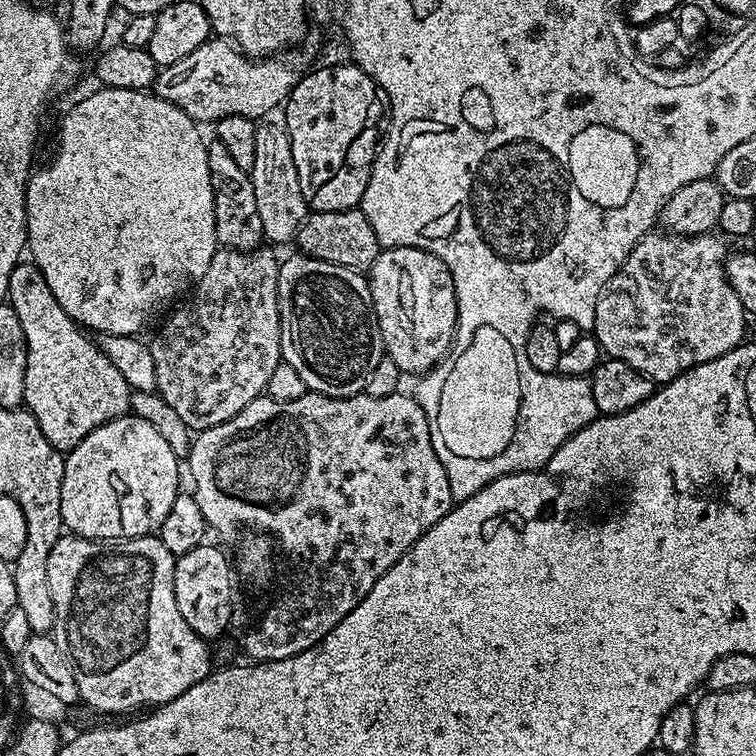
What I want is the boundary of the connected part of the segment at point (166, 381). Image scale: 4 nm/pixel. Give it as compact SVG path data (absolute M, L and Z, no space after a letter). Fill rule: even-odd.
M268 246L251 250L217 247L206 274L191 289L188 301L150 340L154 354L156 392L182 418L189 430L213 428L238 414L267 389L274 366L282 362L282 326L278 314L280 260Z

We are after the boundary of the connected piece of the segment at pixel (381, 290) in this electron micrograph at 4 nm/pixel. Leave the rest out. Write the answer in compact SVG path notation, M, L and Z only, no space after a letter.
M385 248L372 263L370 283L385 353L400 367L401 373L429 372L444 359L456 333L456 291L450 278L450 270L446 270L446 266L436 255L421 248Z

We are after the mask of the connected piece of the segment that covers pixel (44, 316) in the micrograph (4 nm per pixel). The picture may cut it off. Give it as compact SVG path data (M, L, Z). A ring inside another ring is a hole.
M21 262L12 271L7 303L18 314L26 338L23 407L32 413L50 446L67 454L86 434L129 411L132 389L126 378L102 354L95 339L77 327L70 314L62 310L58 298L54 298L54 290L46 286L46 278L35 262Z

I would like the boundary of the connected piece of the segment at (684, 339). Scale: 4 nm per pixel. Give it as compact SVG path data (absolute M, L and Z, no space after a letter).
M653 230L642 237L626 262L622 262L610 279L603 281L597 312L592 314L590 321L591 327L596 327L594 335L601 349L611 359L634 366L634 370L661 385L669 384L686 370L702 362L710 362L739 346L745 339L746 313L724 273L726 251L723 242L716 234L674 236L660 230Z

